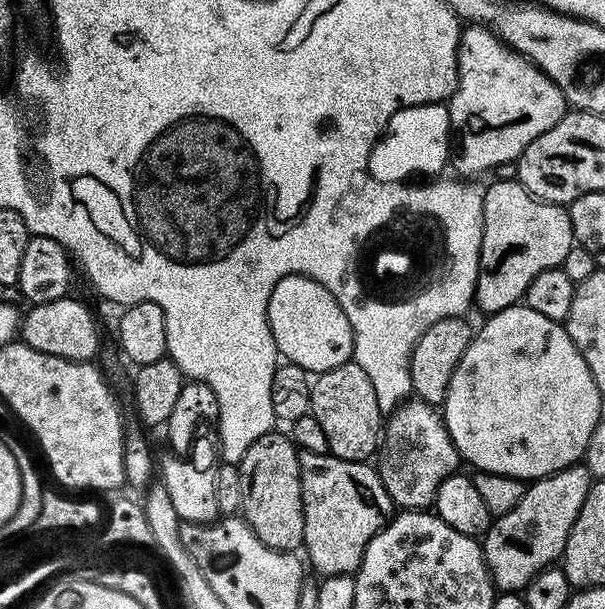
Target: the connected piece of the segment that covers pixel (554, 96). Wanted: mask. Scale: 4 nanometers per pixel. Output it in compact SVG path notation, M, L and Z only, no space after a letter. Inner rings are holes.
M466 26L462 28L462 38L458 41L458 85L451 94L448 107L450 130L456 141L456 155L452 168L462 178L478 178L481 172L489 173L501 164L512 164L522 155L522 151L544 130L552 130L560 118L564 118L568 105L560 86L548 78L528 57L512 50L488 28Z

